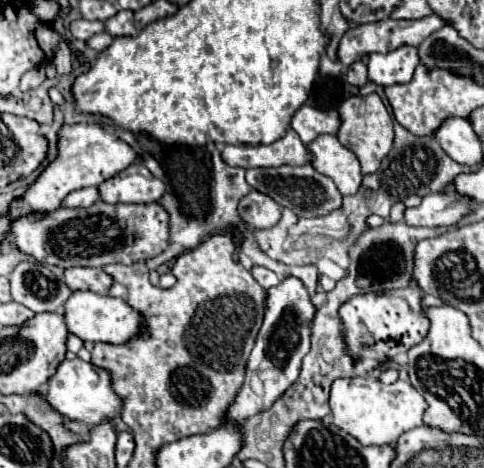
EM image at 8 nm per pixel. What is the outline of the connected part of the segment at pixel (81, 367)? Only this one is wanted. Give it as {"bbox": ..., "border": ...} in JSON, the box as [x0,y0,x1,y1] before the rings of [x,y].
{"bbox":[46,358,122,426],"border":[[[80,358],[64,360],[58,366],[56,374],[48,380],[46,400],[66,420],[84,422],[88,426],[94,426],[94,424],[104,422],[108,418],[114,418],[122,408],[122,400],[110,388],[108,372],[98,366],[92,366],[90,362],[84,362]]]}

